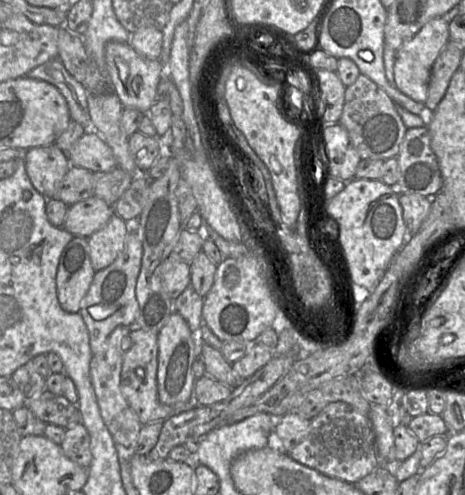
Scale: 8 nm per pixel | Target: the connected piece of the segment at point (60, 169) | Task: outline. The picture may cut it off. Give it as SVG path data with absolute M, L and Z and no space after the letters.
M51 144L28 149L23 160L33 187L47 199L53 199L71 166L67 153Z

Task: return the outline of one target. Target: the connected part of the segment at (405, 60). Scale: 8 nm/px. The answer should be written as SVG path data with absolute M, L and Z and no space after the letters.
M442 17L427 22L412 38L405 40L396 51L394 63L395 87L418 103L425 103L434 62L449 41L449 23Z

